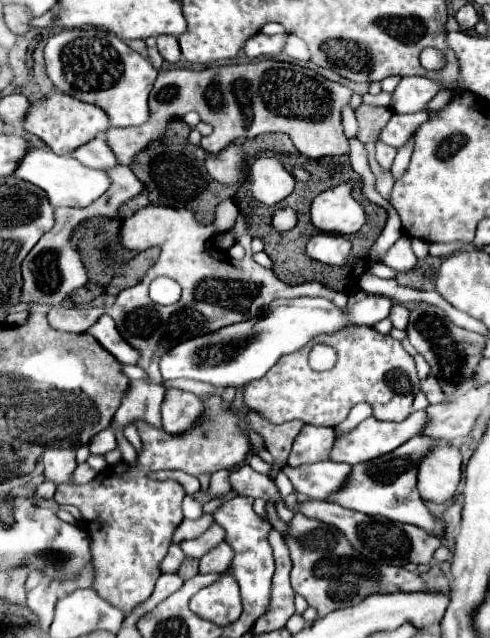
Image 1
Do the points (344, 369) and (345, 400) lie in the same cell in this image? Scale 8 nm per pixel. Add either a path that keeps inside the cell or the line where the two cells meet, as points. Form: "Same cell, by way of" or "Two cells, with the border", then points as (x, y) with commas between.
Same cell, by way of (345, 385)

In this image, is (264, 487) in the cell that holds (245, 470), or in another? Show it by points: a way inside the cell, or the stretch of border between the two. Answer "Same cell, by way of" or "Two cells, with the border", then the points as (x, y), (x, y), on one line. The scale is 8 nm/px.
Same cell, by way of (248, 482)

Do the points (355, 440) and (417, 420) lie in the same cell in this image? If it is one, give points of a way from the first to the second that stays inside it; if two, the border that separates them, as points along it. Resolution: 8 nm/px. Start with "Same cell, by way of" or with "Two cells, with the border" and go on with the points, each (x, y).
Same cell, by way of (386, 444)

